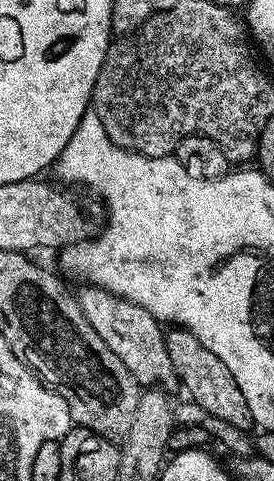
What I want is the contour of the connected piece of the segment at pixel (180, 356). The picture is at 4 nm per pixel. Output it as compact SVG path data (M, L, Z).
M172 327L166 333L167 349L169 350L169 362L173 362L176 381L188 392L189 400L198 404L204 410L209 410L213 418L221 418L224 422L230 422L244 430L250 429L253 424L253 413L243 405L243 397L239 395L234 382L231 368L213 354L204 344L196 338L187 328Z

